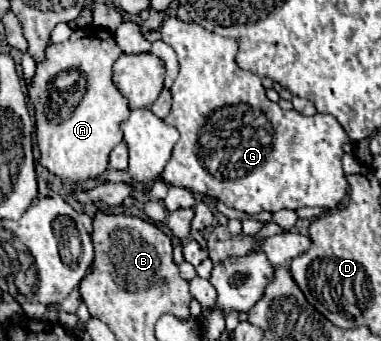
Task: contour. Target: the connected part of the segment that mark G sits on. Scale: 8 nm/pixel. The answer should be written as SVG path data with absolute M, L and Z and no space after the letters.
M166 17L160 33L162 41L176 51L180 63L180 73L170 87L172 109L164 119L180 131L172 157L162 171L166 183L216 197L226 207L248 215L298 207L322 207L328 211L338 207L348 193L348 181L342 171L342 145L348 143L350 137L332 115L316 113L306 117L298 111L284 111L278 103L272 103L264 93L260 77L234 63L234 55L238 51L238 43L234 43L234 39L214 35L196 23L184 23L178 17Z

